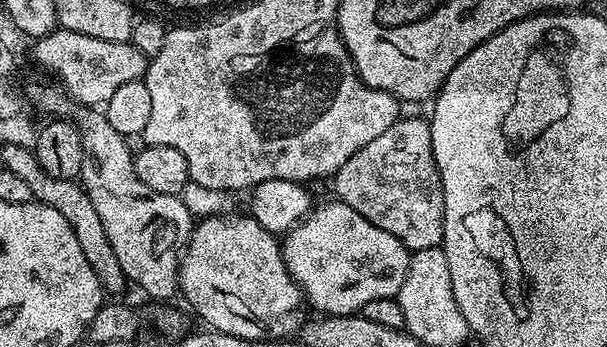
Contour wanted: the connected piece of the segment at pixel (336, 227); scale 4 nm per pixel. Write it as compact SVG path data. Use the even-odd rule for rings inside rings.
M339 200L324 202L320 207L309 209L282 238L282 255L288 274L297 286L301 295L313 306L313 311L321 315L355 314L370 300L396 298L402 288L402 280L406 278L406 268L410 252L398 240L398 236L390 236L390 232L382 232L366 216L358 216L350 204Z

